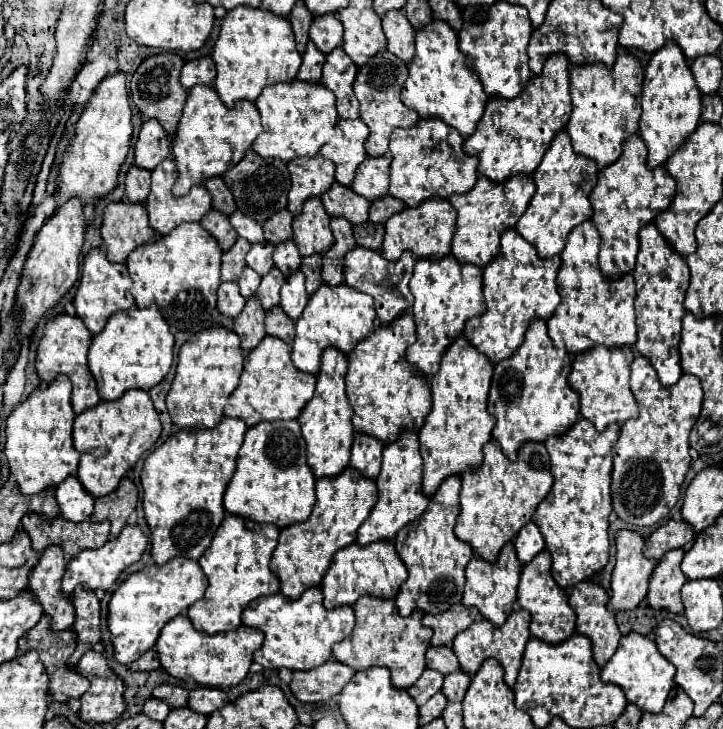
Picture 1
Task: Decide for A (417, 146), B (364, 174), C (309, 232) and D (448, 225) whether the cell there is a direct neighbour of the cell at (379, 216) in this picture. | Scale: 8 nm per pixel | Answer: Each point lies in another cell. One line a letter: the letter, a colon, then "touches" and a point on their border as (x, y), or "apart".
A: touches (397, 198)
B: touches (378, 197)
C: apart
D: touches (394, 213)

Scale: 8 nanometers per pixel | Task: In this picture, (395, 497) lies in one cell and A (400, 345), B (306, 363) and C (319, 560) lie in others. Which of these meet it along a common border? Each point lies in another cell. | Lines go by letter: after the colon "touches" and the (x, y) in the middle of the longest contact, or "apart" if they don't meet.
A: touches (400, 433)
B: apart
C: touches (370, 510)

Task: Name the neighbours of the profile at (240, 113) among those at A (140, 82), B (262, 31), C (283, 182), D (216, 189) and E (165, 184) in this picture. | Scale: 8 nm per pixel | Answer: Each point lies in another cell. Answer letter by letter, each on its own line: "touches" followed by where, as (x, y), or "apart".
A: touches (181, 114)
B: touches (234, 103)
C: touches (237, 162)
D: touches (213, 176)
E: touches (178, 177)

